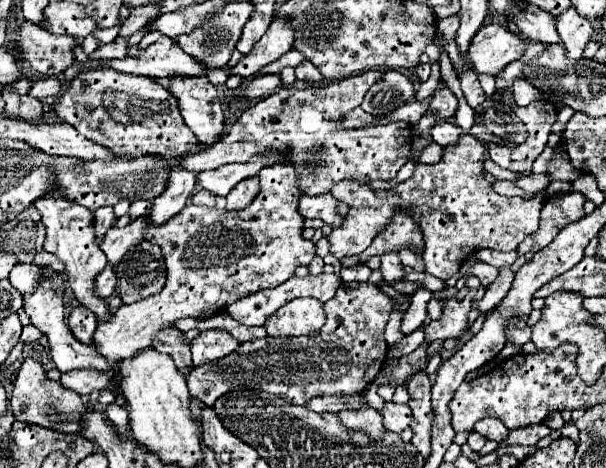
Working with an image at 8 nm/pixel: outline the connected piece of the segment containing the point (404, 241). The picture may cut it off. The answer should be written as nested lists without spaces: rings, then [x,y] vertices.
[[[396,213],[396,217],[392,217],[392,223],[388,225],[388,229],[384,229],[384,233],[380,233],[372,241],[372,245],[368,247],[366,253],[362,253],[360,257],[344,259],[340,263],[342,263],[342,267],[354,267],[358,263],[364,263],[372,255],[384,255],[388,251],[398,253],[406,247],[410,247],[418,255],[424,251],[424,239],[422,239],[418,225],[412,221],[412,217],[408,217],[406,213]]]

